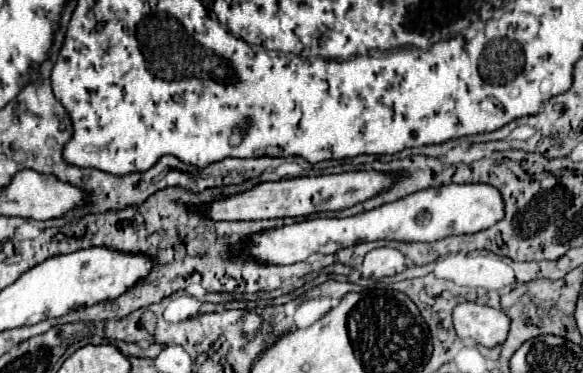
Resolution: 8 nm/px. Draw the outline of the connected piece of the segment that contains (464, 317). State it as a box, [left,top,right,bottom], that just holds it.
[452,302,510,346]

